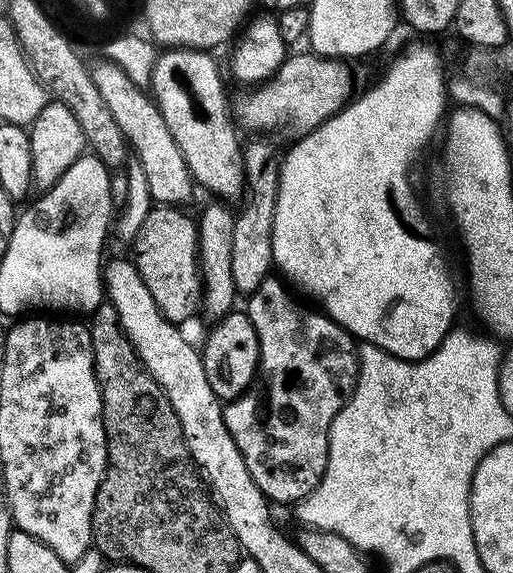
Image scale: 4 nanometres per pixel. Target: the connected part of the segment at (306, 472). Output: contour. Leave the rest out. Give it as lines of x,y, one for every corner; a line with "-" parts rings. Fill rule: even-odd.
269,275
249,294
247,301
250,302
244,306
244,312
256,327
260,343
256,380
235,401
229,402
222,414
259,491
271,502
297,503
318,486
328,467
330,428
346,400
354,394
359,363
355,338
317,308
301,305
289,291
277,276

